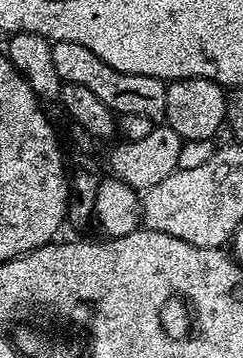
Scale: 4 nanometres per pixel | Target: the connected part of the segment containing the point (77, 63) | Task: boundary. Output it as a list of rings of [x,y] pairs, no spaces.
[[[56,41],[51,47],[52,64],[63,83],[74,83],[91,89],[99,97],[99,101],[116,113],[122,115],[138,115],[141,119],[164,120],[165,102],[167,101],[166,80],[147,77],[139,73],[123,73],[107,61],[95,57],[87,45],[79,45],[75,41]]]

